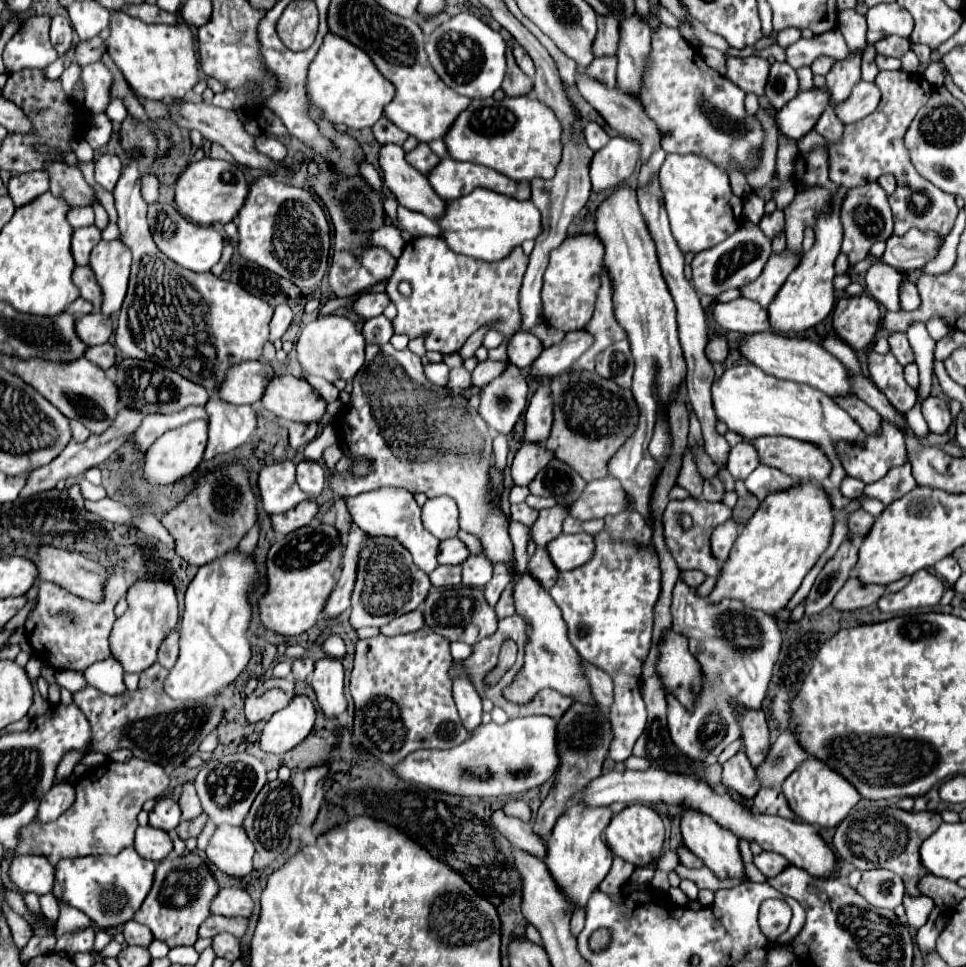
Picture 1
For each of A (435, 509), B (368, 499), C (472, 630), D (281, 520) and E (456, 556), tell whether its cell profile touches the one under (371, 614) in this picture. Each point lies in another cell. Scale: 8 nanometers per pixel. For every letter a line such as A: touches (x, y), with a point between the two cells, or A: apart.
A: apart
B: touches (405, 548)
C: touches (426, 596)
D: apart
E: apart

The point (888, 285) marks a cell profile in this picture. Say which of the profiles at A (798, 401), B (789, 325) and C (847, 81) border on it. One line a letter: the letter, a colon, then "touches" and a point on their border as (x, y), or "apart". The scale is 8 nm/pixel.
A: apart
B: apart
C: apart

